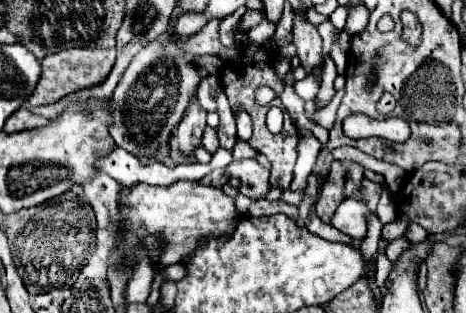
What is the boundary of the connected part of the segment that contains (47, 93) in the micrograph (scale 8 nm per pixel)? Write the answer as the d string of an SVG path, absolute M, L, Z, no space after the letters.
M70 49L70 51L60 51L60 53L44 57L40 81L38 81L36 89L32 91L32 97L28 99L28 103L32 107L54 103L60 97L64 97L66 93L72 93L76 89L104 81L114 65L114 59L116 59L116 49Z

